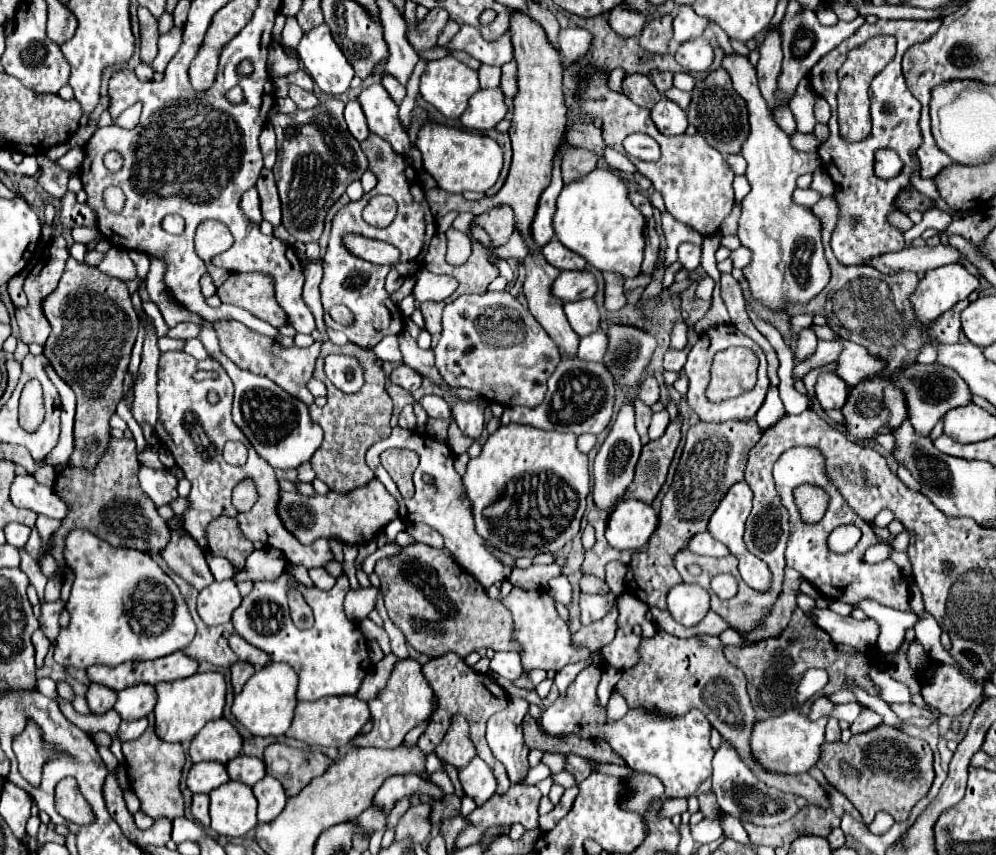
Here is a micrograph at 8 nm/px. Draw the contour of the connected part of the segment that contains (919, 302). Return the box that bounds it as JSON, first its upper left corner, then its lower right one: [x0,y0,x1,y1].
[910,264,978,326]

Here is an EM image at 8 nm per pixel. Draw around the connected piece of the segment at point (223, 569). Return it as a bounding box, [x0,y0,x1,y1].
[206,554,237,582]

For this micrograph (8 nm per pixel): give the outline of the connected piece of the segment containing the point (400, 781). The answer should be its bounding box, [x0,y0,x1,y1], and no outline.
[374,774,442,812]

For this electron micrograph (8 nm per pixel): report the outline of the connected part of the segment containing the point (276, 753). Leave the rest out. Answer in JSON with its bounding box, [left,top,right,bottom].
[264,742,332,796]

